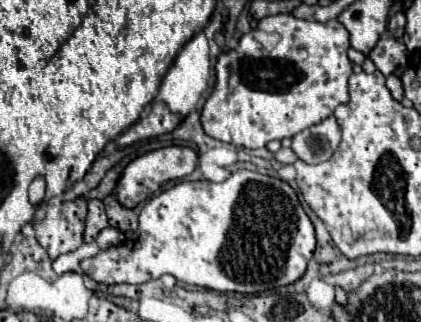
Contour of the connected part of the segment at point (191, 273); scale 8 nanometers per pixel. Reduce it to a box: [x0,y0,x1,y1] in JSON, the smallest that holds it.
[81,171,317,295]

